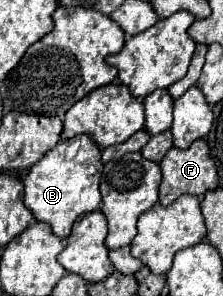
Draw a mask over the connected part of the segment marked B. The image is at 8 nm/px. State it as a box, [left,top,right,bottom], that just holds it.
[25,136,103,238]

